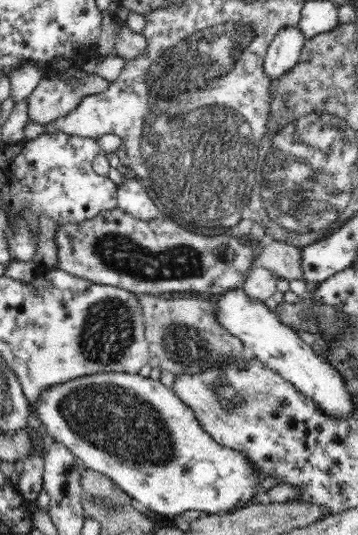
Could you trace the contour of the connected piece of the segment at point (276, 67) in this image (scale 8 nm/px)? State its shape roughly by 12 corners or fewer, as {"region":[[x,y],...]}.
{"region":[[299,25],[283,27],[266,49],[269,79],[293,69],[306,38]]}

